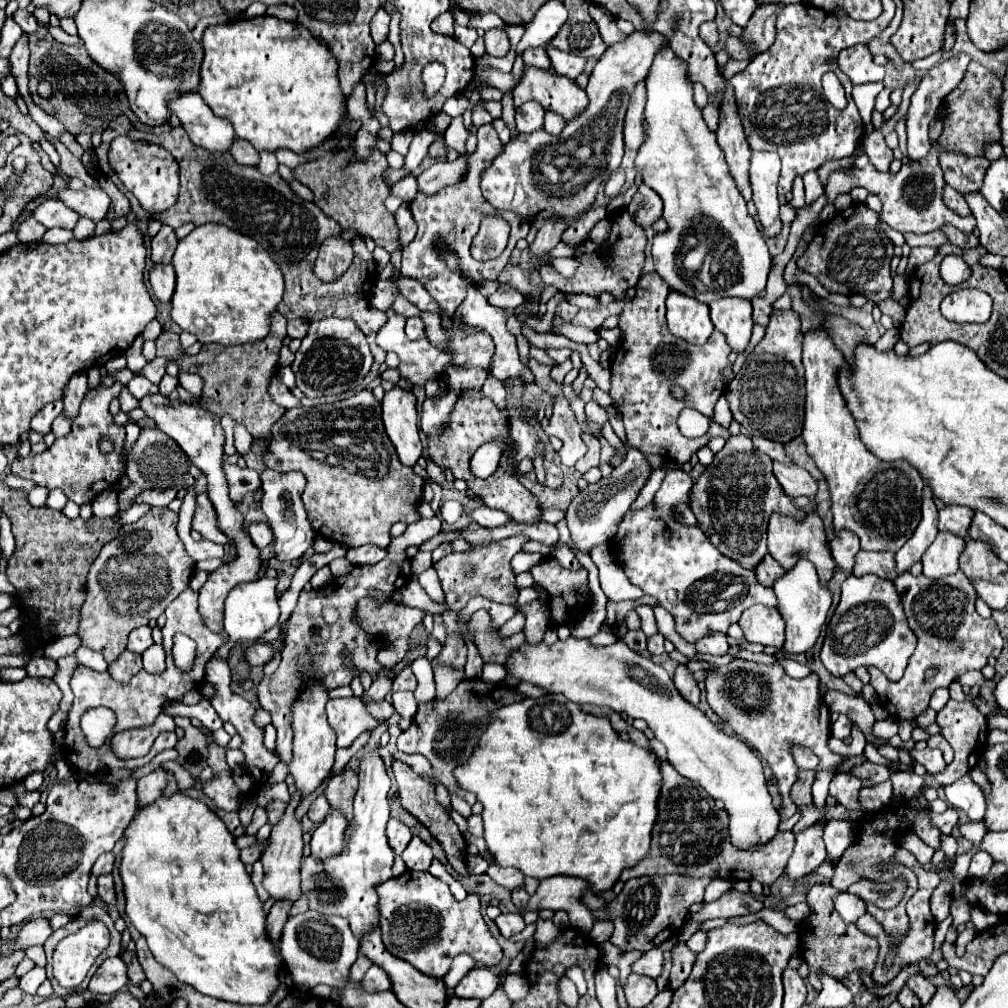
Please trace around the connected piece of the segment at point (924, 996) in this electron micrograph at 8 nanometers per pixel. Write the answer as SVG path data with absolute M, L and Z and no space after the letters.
M916 973L916 975L912 975L908 981L906 981L906 985L920 997L920 1001L922 1001L922 1005L926 1005L930 999L932 999L932 995L934 995L934 991L936 991L936 987L922 975L922 973Z

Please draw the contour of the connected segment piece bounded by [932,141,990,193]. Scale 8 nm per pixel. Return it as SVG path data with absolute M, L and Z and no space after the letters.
M932 141L932 147L938 149L940 167L942 167L944 179L950 187L954 187L960 193L980 189L986 167L990 165L990 161L986 157L970 157L970 155L946 151L946 149L942 149L940 141Z

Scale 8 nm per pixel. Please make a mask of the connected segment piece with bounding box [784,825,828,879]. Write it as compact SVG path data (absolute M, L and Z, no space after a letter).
M812 825L810 829L796 835L796 847L788 865L784 867L784 875L788 875L790 879L800 879L812 873L812 869L816 869L820 863L824 863L826 857L828 855L822 841L822 827Z

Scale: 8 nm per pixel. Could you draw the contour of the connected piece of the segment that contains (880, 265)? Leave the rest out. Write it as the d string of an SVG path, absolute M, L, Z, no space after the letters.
M852 203L852 207L836 211L830 221L816 227L808 251L798 259L798 267L814 275L830 293L846 295L848 287L850 293L860 293L866 299L878 303L892 295L892 255L894 245L878 227L878 215L864 203Z

